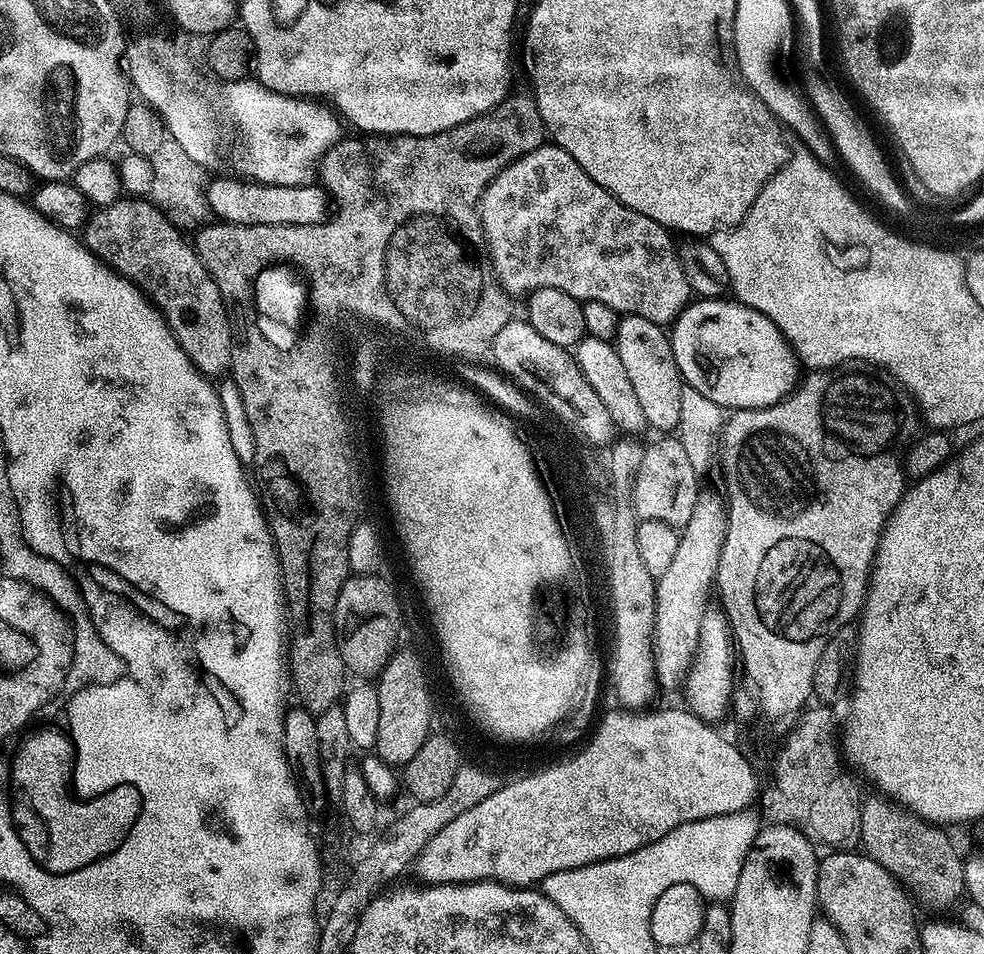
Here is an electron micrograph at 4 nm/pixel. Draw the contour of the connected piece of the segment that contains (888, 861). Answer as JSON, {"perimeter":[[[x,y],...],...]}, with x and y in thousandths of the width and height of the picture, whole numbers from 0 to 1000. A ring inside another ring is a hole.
{"perimeter":[[[886,832],[883,839],[881,835],[874,847],[873,884],[885,901],[892,904],[892,908],[899,910],[934,947],[936,943],[943,952],[963,952],[966,948],[977,947],[981,938],[980,901],[958,867],[944,864],[923,848],[890,832]]]}

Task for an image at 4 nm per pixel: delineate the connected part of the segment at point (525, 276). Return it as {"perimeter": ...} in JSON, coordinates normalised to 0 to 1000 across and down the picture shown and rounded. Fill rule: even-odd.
{"perimeter":[[[554,149],[548,155],[539,157],[539,161],[530,161],[530,166],[520,169],[510,177],[505,184],[494,195],[494,199],[488,204],[488,235],[492,238],[492,252],[496,256],[496,270],[500,275],[500,284],[504,287],[504,292],[508,295],[508,301],[521,311],[533,310],[545,306],[549,302],[562,302],[563,304],[575,304],[584,314],[590,317],[612,317],[612,321],[620,321],[620,325],[629,327],[631,332],[647,331],[657,333],[661,338],[672,342],[682,341],[691,331],[691,328],[699,322],[704,313],[703,301],[697,296],[697,287],[691,278],[691,266],[688,257],[683,257],[684,244],[680,240],[674,239],[665,229],[657,229],[657,224],[648,224],[648,220],[640,220],[628,208],[624,208],[622,201],[618,201],[575,157],[571,157],[565,151]]]}

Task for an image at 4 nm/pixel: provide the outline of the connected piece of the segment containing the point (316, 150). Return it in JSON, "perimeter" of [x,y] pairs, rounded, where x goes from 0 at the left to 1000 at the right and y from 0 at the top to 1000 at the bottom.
{"perimeter":[[[260,82],[248,83],[248,143],[252,143],[252,155],[256,155],[257,190],[265,193],[303,195],[318,188],[322,170],[348,146],[347,123],[332,108],[317,103],[288,101],[269,92]]]}

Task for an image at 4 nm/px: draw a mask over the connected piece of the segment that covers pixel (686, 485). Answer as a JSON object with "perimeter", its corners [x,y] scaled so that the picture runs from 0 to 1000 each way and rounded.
{"perimeter":[[[667,459],[655,469],[652,488],[644,509],[642,528],[650,545],[677,547],[685,555],[693,555],[705,539],[705,526],[709,526],[713,515],[712,500],[705,495],[693,463],[687,459]]]}

